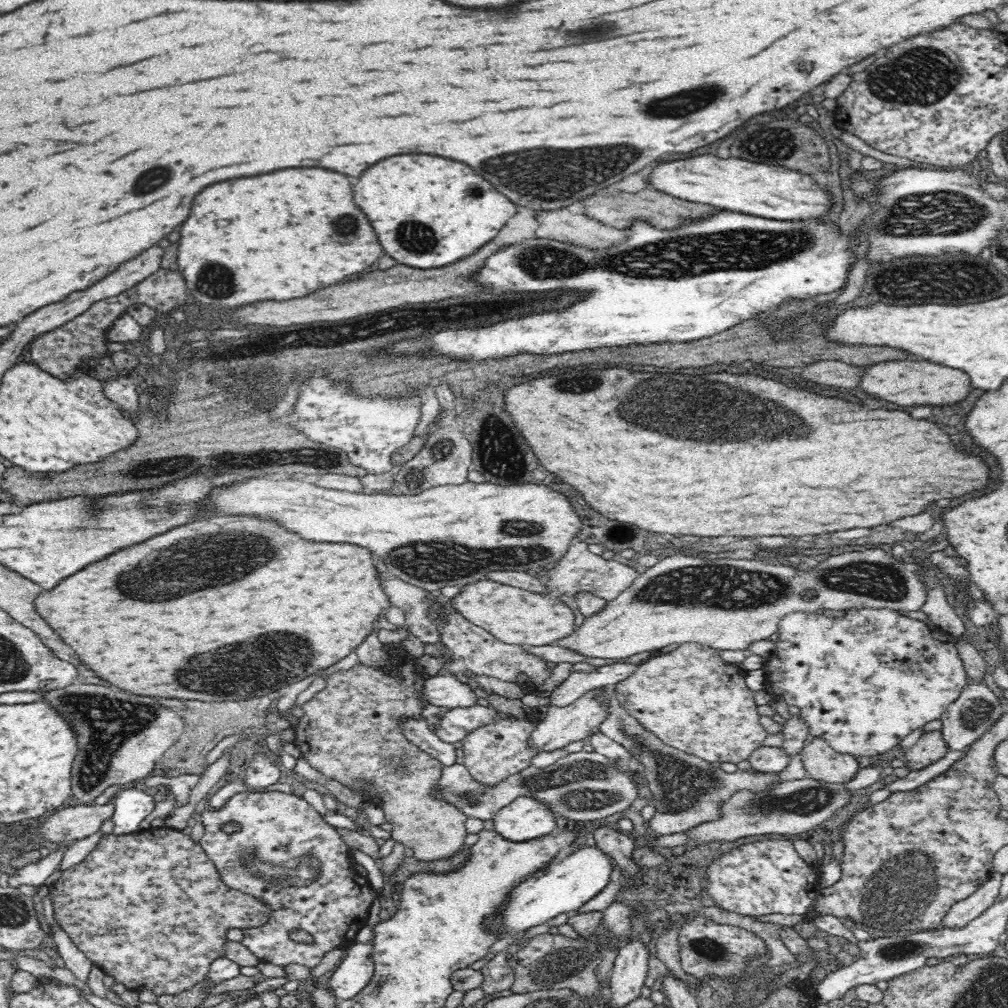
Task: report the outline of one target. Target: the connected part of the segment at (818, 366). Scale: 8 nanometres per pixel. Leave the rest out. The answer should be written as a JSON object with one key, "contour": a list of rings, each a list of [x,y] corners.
{"contour":[[[818,361],[798,368],[800,376],[818,384],[844,388],[857,388],[858,380],[865,371],[842,361]]]}

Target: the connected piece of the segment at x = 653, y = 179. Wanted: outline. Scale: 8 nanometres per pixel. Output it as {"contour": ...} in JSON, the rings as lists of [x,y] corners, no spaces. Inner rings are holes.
{"contour":[[[712,154],[658,164],[652,170],[648,184],[676,198],[774,220],[810,220],[826,214],[832,206],[832,196],[802,172],[752,164],[740,158],[722,160]]]}

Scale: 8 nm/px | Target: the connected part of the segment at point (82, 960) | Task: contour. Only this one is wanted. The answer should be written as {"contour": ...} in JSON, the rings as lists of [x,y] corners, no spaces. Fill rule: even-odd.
{"contour":[[[54,920],[54,924],[51,930],[53,940],[57,945],[59,956],[65,962],[65,967],[71,970],[78,980],[86,982],[90,976],[90,968],[92,968],[93,962],[81,953],[56,920]]]}

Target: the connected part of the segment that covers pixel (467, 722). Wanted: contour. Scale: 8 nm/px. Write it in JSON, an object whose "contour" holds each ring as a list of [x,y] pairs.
{"contour":[[[468,706],[449,709],[442,716],[433,717],[434,733],[446,743],[460,742],[468,736],[468,732],[492,724],[498,718],[498,711],[493,707]]]}

